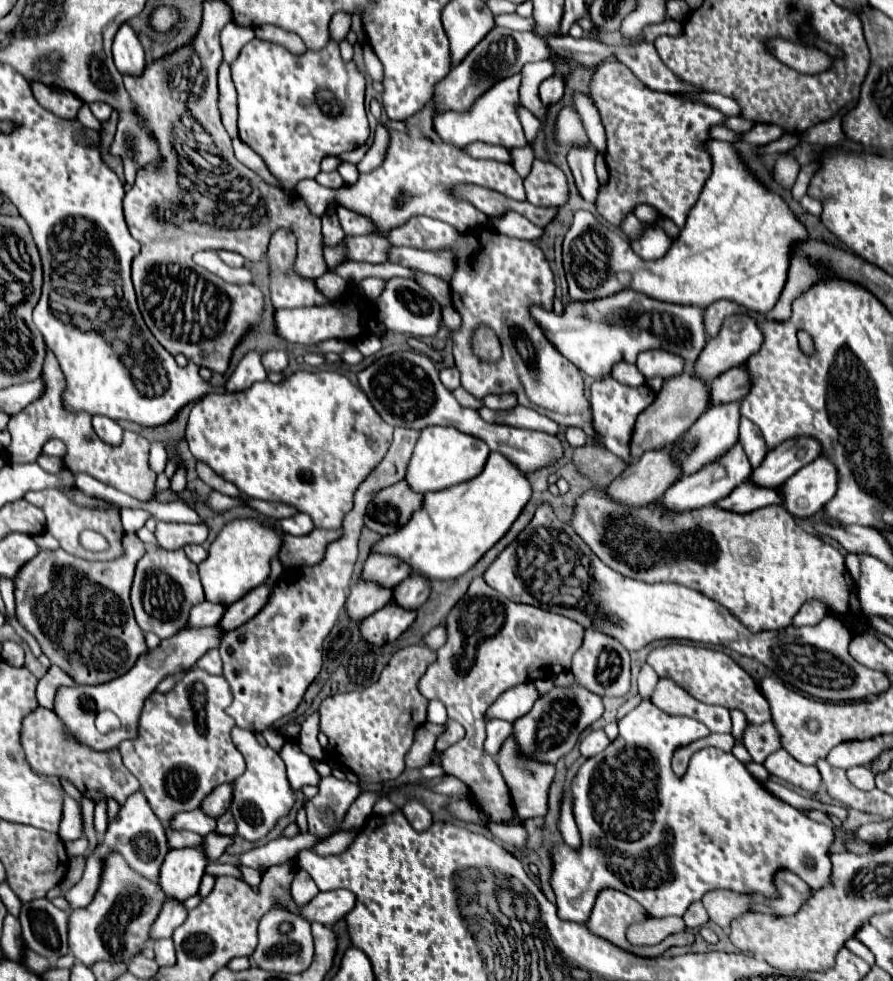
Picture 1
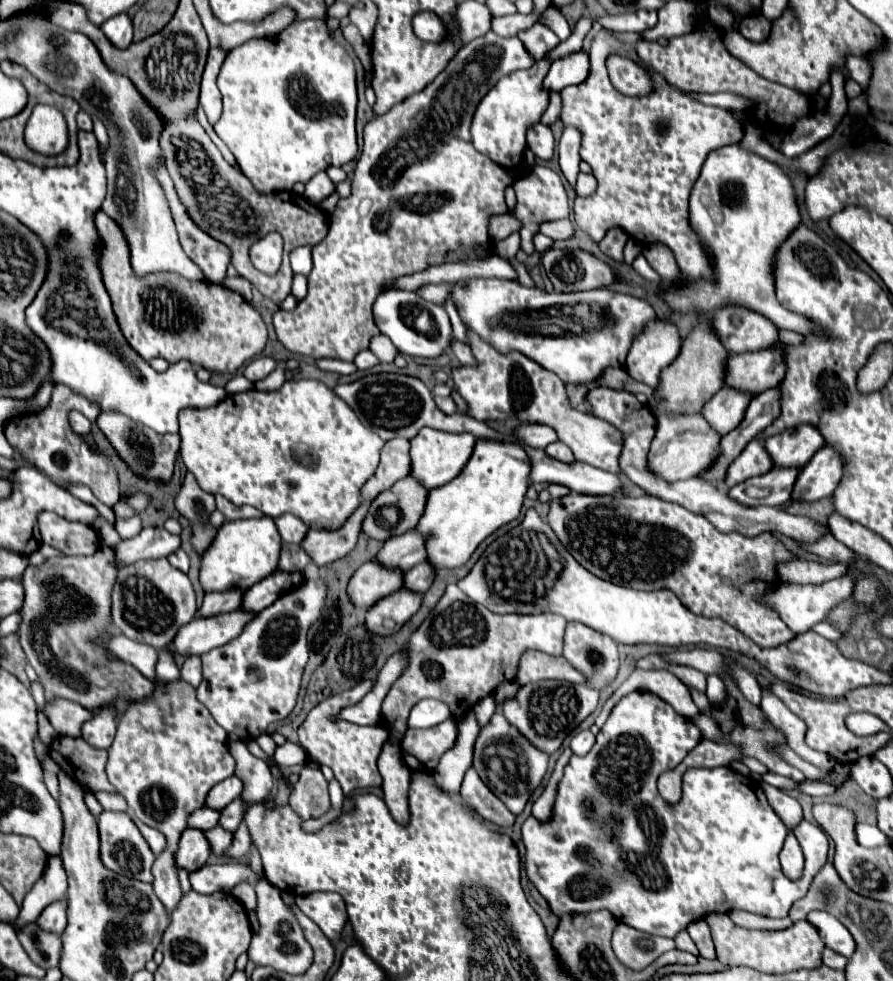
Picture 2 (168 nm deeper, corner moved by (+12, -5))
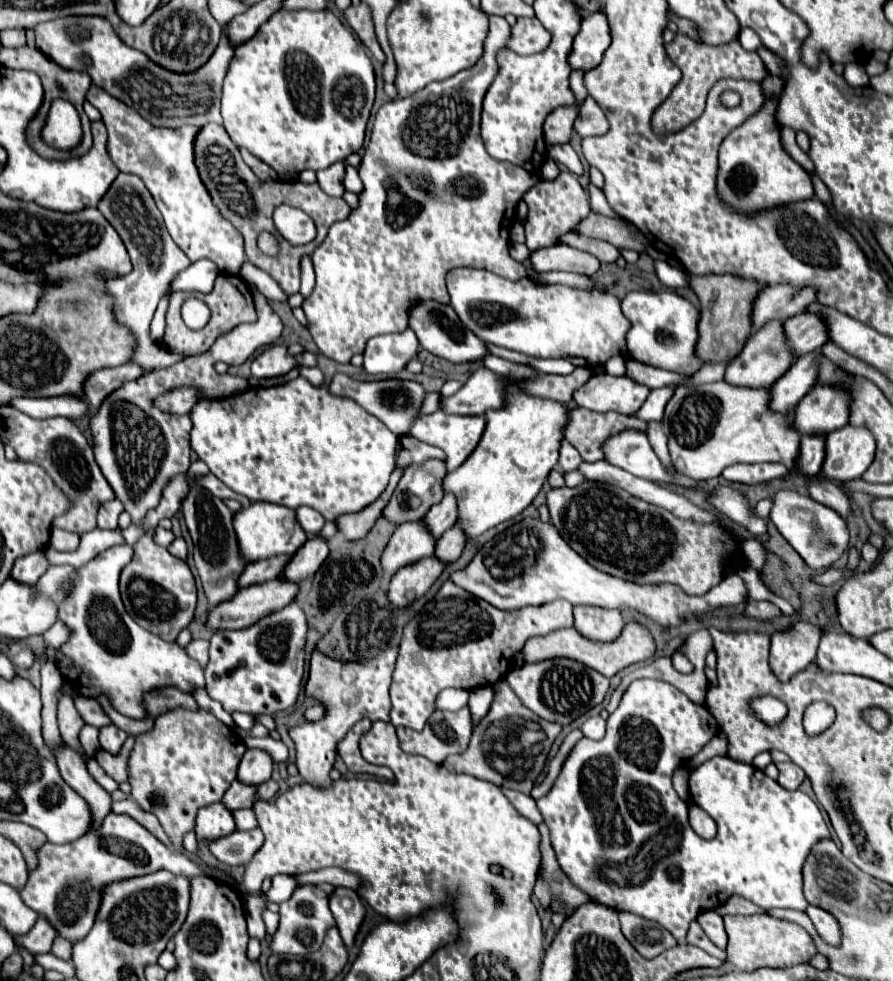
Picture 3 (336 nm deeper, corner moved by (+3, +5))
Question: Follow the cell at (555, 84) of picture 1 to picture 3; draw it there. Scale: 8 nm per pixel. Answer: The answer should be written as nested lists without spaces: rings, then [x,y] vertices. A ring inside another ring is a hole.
[[[594,12],[582,18],[580,32],[574,38],[570,52],[570,66],[574,70],[592,70],[600,64],[602,54],[610,46],[610,26],[604,12]]]

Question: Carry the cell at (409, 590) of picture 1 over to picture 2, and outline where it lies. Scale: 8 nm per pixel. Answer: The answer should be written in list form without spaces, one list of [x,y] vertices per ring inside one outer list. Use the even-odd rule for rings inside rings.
[[[421,562],[419,566],[413,566],[409,572],[405,572],[405,584],[403,588],[405,590],[411,590],[411,592],[419,592],[419,594],[425,594],[433,582],[433,568],[429,566],[429,562]]]

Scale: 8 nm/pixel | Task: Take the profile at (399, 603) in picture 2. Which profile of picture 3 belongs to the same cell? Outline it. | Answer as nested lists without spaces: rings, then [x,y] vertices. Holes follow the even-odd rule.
[[[434,556],[400,568],[390,580],[388,588],[390,602],[396,606],[412,604],[414,598],[418,600],[436,582],[436,578],[442,574],[444,568],[446,564]]]

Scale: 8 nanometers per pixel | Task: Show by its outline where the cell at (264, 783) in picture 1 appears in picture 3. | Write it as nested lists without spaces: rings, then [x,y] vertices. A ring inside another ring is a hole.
[[[256,828],[256,830],[250,830],[250,832],[236,830],[230,836],[206,842],[206,846],[212,852],[212,856],[216,856],[224,864],[228,864],[228,866],[240,866],[242,864],[242,866],[246,866],[252,860],[254,852],[258,852],[262,842],[264,842],[262,830]]]

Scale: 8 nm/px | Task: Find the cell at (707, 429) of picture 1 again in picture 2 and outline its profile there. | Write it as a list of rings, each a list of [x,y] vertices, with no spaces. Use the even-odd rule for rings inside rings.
[[[723,386],[705,404],[701,416],[709,422],[709,426],[713,426],[713,430],[717,430],[719,436],[725,436],[725,434],[729,434],[729,430],[733,430],[741,422],[745,410],[749,406],[749,400],[751,400],[749,394]]]

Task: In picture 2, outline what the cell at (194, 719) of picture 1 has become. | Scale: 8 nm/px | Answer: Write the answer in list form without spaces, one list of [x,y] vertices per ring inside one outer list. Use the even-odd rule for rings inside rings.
[[[179,678],[165,686],[157,686],[153,692],[153,698],[145,698],[145,702],[129,702],[125,712],[121,712],[115,742],[109,748],[107,776],[109,776],[109,782],[117,788],[117,792],[127,800],[129,812],[141,822],[145,822],[147,826],[167,836],[169,844],[165,852],[157,856],[153,864],[151,884],[157,898],[163,902],[169,914],[177,908],[177,902],[181,900],[173,854],[177,850],[181,832],[187,828],[187,816],[193,810],[201,808],[205,804],[207,792],[221,780],[229,778],[233,772],[235,772],[235,760],[227,750],[227,732],[221,726],[217,726],[209,710],[201,702],[197,702],[197,690],[189,686],[189,682],[181,682]]]

